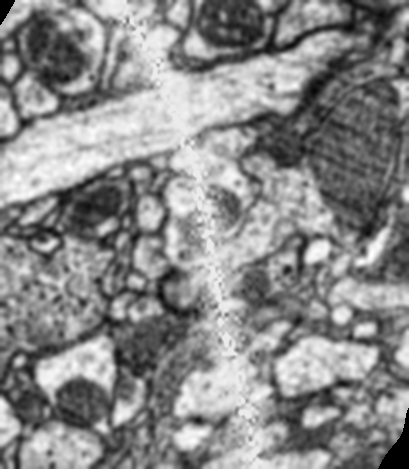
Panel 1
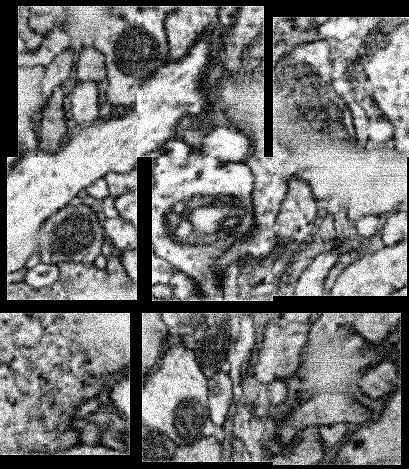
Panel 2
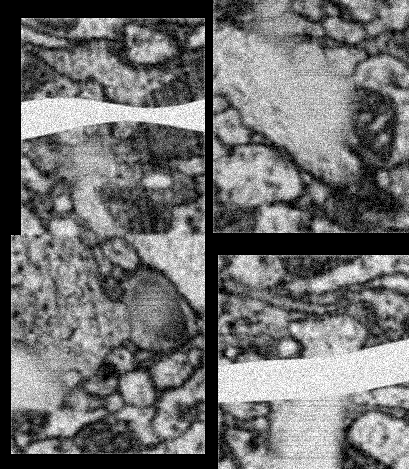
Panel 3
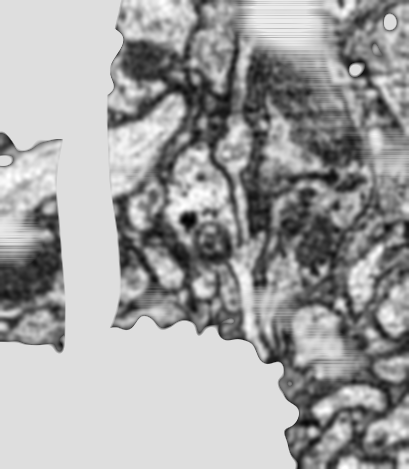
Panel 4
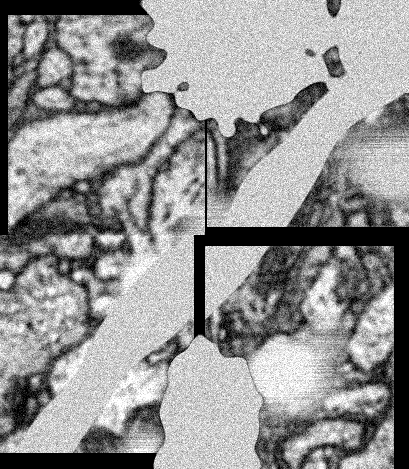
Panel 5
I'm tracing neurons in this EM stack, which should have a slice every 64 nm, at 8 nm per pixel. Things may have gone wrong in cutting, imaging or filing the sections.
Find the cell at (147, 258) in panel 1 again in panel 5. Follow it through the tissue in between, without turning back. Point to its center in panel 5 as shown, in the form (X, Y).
(109, 265)

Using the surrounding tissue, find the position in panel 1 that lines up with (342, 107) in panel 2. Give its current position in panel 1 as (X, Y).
(392, 150)

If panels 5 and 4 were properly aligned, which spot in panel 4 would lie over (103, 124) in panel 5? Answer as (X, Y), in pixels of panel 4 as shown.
(122, 138)

